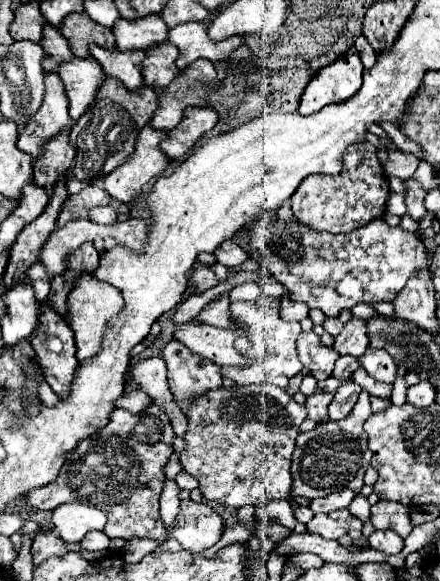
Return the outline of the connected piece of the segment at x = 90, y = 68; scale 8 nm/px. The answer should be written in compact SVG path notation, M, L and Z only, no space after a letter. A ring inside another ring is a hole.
M93 57L85 59L73 59L69 63L63 63L57 73L61 75L67 97L69 97L69 115L71 119L79 119L85 113L85 107L95 99L97 87L103 83L105 75L101 71L101 65Z

